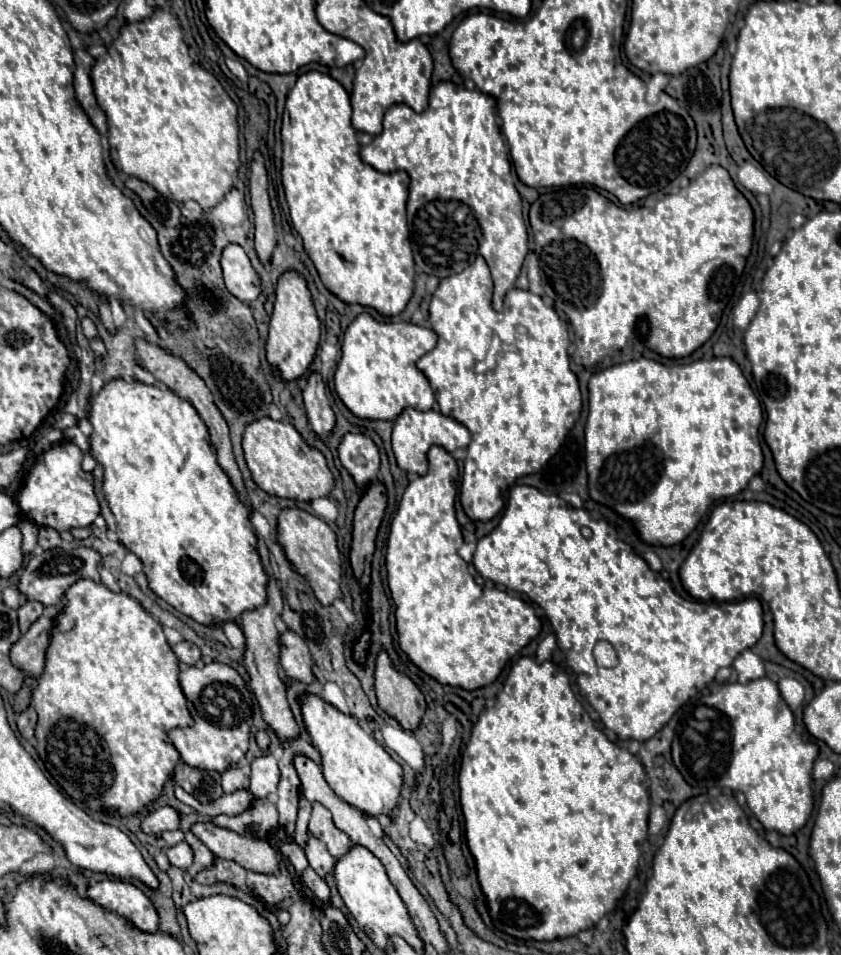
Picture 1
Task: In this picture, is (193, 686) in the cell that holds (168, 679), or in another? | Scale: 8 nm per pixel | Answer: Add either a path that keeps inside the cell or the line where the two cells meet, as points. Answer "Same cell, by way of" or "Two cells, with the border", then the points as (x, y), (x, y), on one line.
Two cells, with the border (181, 665), (179, 681), (186, 695), (188, 708), (194, 719), (194, 725), (173, 729), (169, 736)

